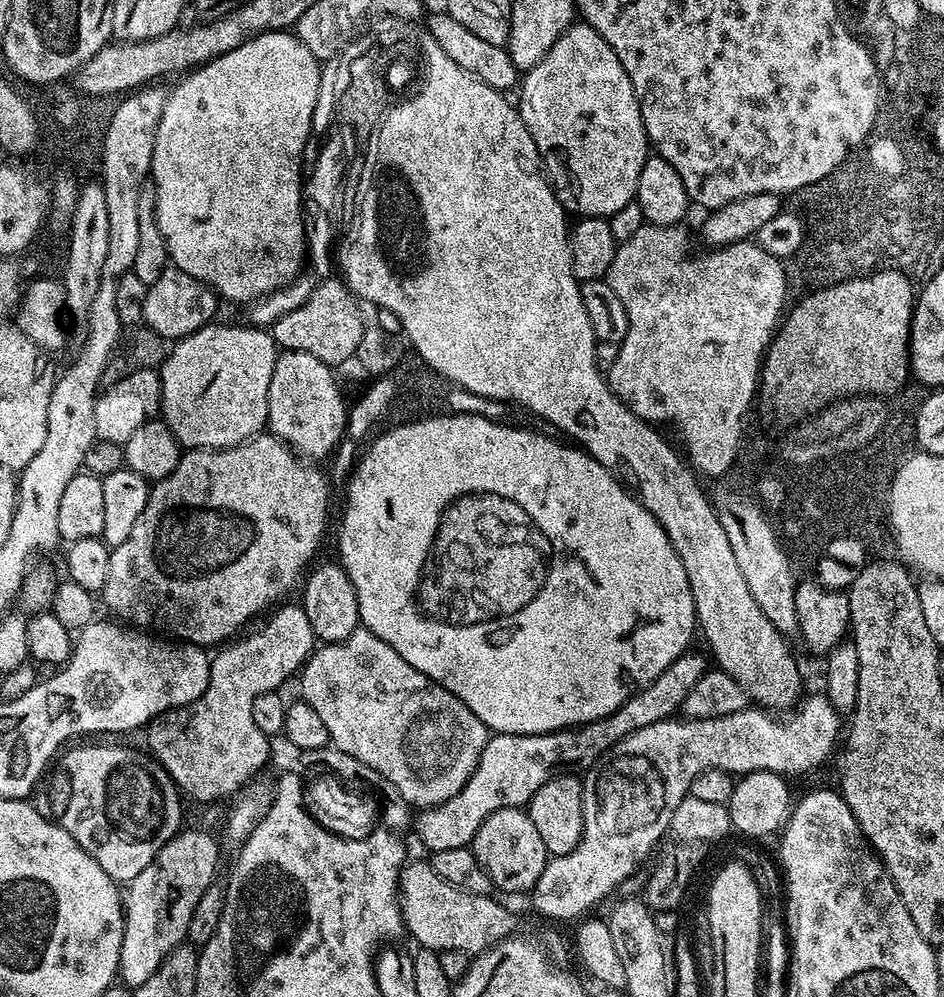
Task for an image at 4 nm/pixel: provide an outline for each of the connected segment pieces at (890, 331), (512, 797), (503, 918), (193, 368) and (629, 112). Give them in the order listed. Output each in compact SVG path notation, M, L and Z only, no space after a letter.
M897 268L883 271L883 276L877 276L876 279L856 281L856 283L844 284L843 287L832 288L832 291L822 292L820 295L812 296L807 303L801 304L792 315L792 320L788 328L780 335L780 340L776 340L775 346L770 346L764 353L762 367L759 375L758 385L758 404L764 408L773 408L780 416L798 416L805 414L815 414L823 411L828 405L832 405L839 400L845 400L854 396L877 396L888 398L891 392L896 392L904 383L910 380L909 367L909 348L911 346L911 326L912 313L917 305L917 293L913 290L907 271L900 271Z
M695 650L682 653L658 674L653 684L638 689L604 720L592 720L589 724L577 724L575 728L562 728L559 732L541 732L538 736L509 732L493 735L482 750L478 766L466 786L462 786L454 798L436 808L425 808L417 815L420 816L416 820L417 838L428 847L429 853L469 847L474 834L478 834L478 826L499 808L524 808L532 801L532 795L561 770L568 774L583 774L606 754L606 750L622 742L622 738L646 726L654 726L659 720L673 719L683 709L690 690L698 686L698 678L709 671L710 660L705 656Z
M427 859L405 863L400 873L400 912L404 916L404 926L407 935L417 940L420 948L430 948L433 952L444 950L462 950L469 954L479 954L486 948L491 948L498 941L515 933L516 920L508 908L503 908L491 895L479 896L466 890L458 890L458 886L450 886L432 868Z
M213 322L206 324L194 334L185 336L183 340L177 340L171 345L170 351L165 355L163 364L158 371L160 373L160 412L168 429L176 435L176 440L185 449L194 448L233 448L235 444L243 440L250 440L253 436L263 433L268 423L268 395L270 394L270 378L274 374L274 366L278 355L276 339L272 337L271 331L255 326L243 326L239 328L236 324L220 324Z
M576 22L565 30L558 42L550 46L546 58L523 73L519 92L520 117L526 122L526 130L530 130L530 138L534 138L543 171L565 210L577 212L575 215L580 218L607 218L635 201L638 174L642 174L642 166L650 155L648 135L634 86L630 86L630 78L626 70L622 70L618 54L610 50L608 43L591 26Z

